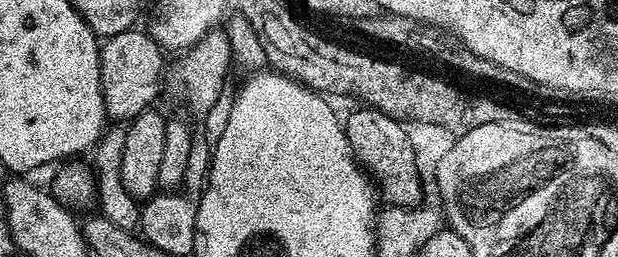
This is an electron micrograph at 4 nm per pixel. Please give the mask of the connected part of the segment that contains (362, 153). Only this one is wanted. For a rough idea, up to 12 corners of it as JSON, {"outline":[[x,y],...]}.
{"outline":[[361,106],[344,120],[355,161],[374,172],[381,197],[421,201],[409,131]]}

